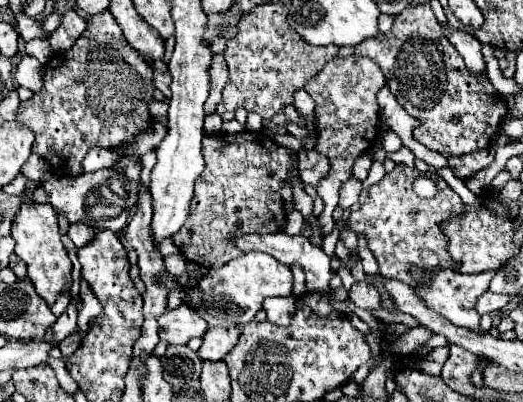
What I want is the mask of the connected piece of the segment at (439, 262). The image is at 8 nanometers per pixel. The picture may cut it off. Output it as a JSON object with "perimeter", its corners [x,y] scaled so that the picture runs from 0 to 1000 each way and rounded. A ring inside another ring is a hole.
{"perimeter":[[[759,408],[751,428],[736,433],[728,453],[709,463],[702,502],[686,517],[686,527],[671,527],[663,562],[679,572],[683,582],[698,582],[706,597],[706,617],[721,642],[725,677],[740,692],[763,692],[767,701],[778,701],[790,711],[797,692],[782,677],[782,662],[801,667],[851,667],[855,657],[866,662],[862,637],[855,632],[855,592],[839,572],[839,552],[847,542],[862,542],[862,532],[878,532],[885,522],[881,493],[855,463],[832,428],[830,453],[836,463],[836,488],[824,498],[801,493],[790,478],[790,448],[797,438],[811,435],[797,418],[778,418],[771,408]]]}

